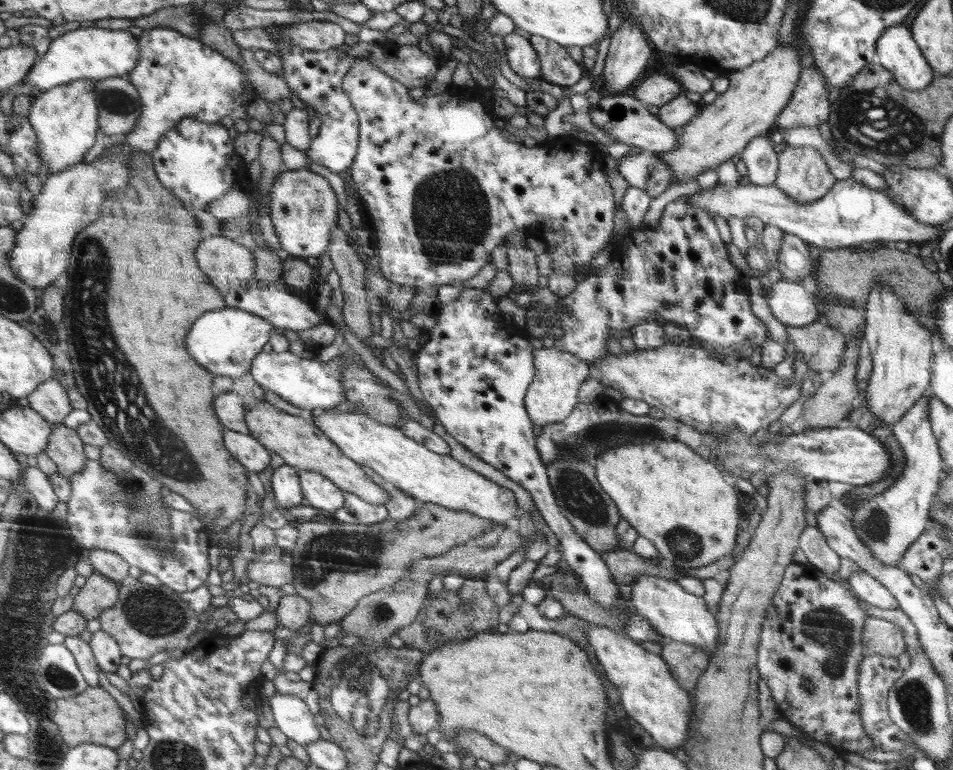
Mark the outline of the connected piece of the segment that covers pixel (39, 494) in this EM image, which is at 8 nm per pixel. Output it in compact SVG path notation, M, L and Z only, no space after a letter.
M39 465L28 466L26 472L19 478L18 485L28 490L32 497L42 504L42 508L52 512L60 504L60 496L56 494L49 474L46 474Z

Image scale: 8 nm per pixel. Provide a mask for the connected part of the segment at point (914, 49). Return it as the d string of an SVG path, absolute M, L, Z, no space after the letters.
M904 25L891 26L878 40L875 61L894 76L895 81L908 90L925 89L934 80L930 63Z

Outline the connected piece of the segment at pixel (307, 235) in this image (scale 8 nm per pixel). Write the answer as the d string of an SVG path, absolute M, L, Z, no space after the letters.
M308 169L286 170L272 184L269 208L272 224L282 250L295 258L313 260L327 250L338 220L338 200L330 184Z

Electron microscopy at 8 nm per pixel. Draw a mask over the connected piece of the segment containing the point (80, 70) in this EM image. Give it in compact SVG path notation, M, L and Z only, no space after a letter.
M81 27L68 31L52 43L48 54L35 65L29 74L29 84L43 93L64 84L85 78L97 80L128 76L141 61L141 38L126 31L100 27Z

